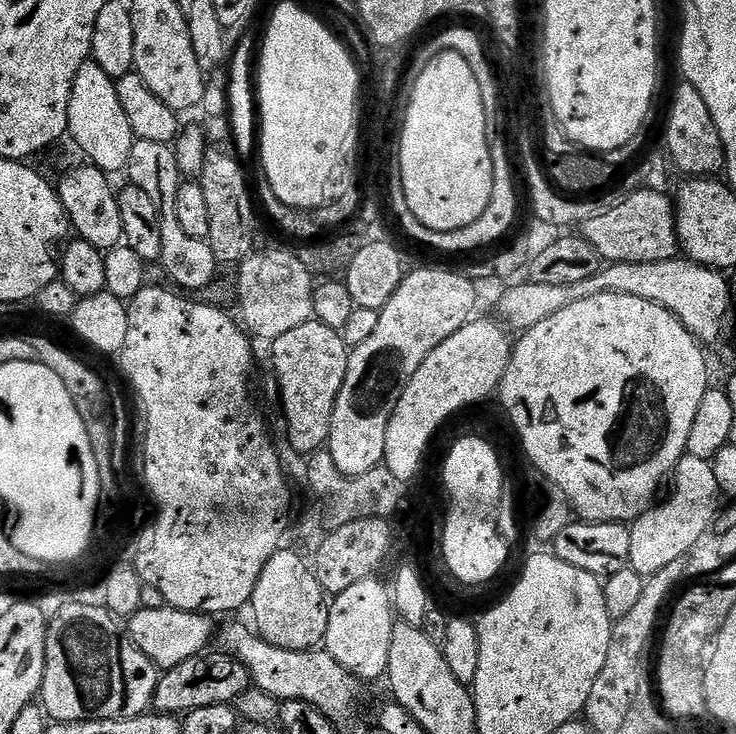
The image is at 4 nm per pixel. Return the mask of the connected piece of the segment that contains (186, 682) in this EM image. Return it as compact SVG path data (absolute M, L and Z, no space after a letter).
M227 650L218 654L211 652L187 659L167 669L156 684L153 709L163 715L179 715L202 709L205 706L230 704L235 705L238 694L242 694L252 684L246 666L237 656Z

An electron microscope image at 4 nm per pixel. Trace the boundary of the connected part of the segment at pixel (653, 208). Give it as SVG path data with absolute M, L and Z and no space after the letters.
M635 192L630 198L626 198L626 202L614 206L614 210L600 210L597 213L597 216L592 216L589 220L587 217L583 221L582 235L590 242L590 246L594 246L594 250L598 250L601 261L614 264L649 264L677 259L680 235L676 232L676 206L671 195L664 192Z

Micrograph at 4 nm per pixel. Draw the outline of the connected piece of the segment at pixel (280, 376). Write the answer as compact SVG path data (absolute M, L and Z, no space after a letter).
M316 319L307 320L302 326L296 327L295 330L290 330L286 334L282 334L282 338L271 341L272 348L272 372L276 375L276 384L280 387L280 408L284 411L284 428L288 431L288 444L296 452L304 452L303 454L311 454L321 451L327 445L330 438L330 426L334 418L334 406L338 402L338 394L342 390L342 382L346 382L346 366L348 365L348 357L350 350L345 346L344 340L341 338L337 329L330 326L322 326L322 322Z

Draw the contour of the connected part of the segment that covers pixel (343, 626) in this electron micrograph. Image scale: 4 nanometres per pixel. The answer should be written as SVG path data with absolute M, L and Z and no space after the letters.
M369 578L350 586L350 590L342 590L329 603L328 625L326 626L326 638L323 647L330 653L342 667L350 674L354 674L361 682L376 680L385 675L390 662L390 638L392 637L392 626L394 623L393 597L389 589L379 584L379 579Z

